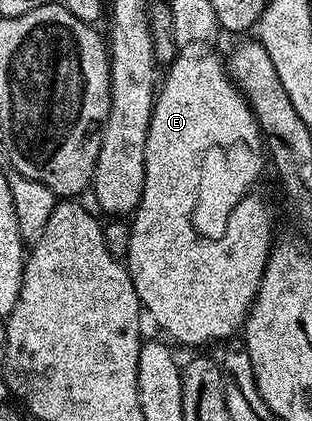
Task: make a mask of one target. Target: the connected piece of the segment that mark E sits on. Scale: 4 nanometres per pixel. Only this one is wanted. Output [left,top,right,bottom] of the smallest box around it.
[126,51,274,345]

